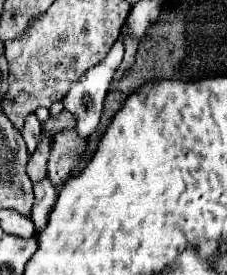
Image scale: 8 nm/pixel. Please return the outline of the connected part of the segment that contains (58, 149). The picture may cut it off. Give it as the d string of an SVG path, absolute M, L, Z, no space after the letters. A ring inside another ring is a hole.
M73 129L63 131L55 137L49 165L47 165L47 179L55 187L61 187L63 181L71 175L71 167L77 163L79 155L85 151L85 145L87 141L79 139L79 135L75 135Z

